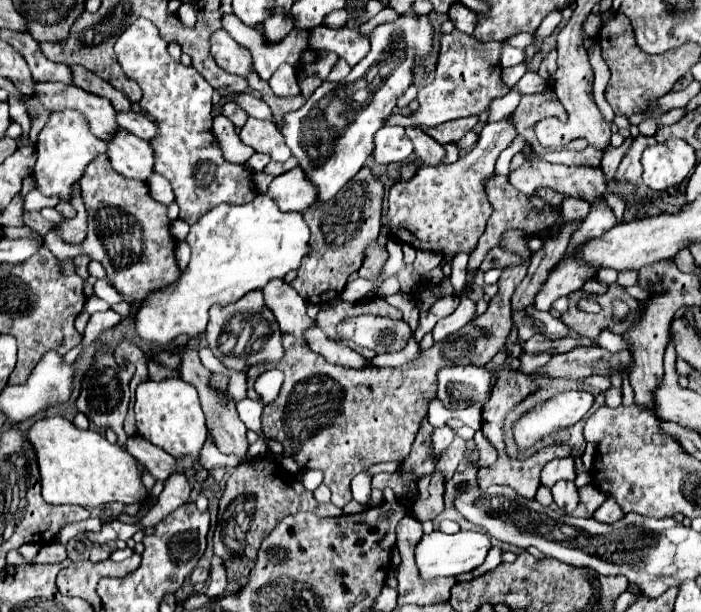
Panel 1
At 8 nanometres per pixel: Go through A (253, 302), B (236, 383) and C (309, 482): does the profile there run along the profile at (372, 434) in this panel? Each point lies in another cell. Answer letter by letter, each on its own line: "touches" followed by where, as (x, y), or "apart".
A: touches (271, 361)
B: touches (247, 382)
C: touches (316, 469)

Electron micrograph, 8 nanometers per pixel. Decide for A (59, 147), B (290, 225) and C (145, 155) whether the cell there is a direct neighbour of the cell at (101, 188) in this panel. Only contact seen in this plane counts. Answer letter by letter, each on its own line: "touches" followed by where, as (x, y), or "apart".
A: touches (88, 164)
B: touches (163, 287)
C: touches (122, 174)

